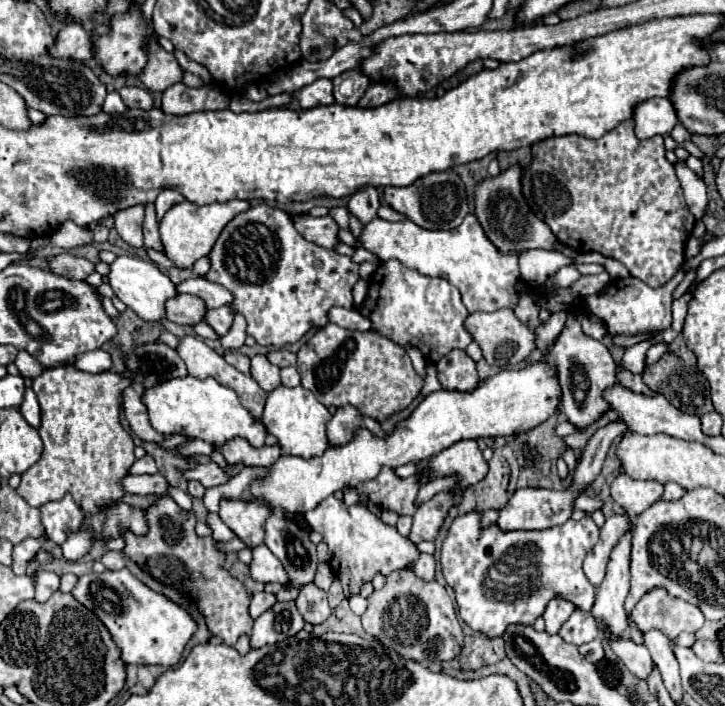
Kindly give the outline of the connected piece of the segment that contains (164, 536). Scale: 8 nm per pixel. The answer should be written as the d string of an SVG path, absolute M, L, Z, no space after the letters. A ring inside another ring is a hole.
M160 496L152 506L146 508L146 524L150 524L146 536L122 532L122 538L126 542L122 554L134 560L146 574L150 574L160 584L170 586L180 594L188 594L204 616L212 636L220 638L224 644L234 646L238 636L250 634L254 620L248 612L248 606L252 596L246 592L246 586L238 578L230 576L230 572L224 570L226 552L216 548L216 540L212 536L200 538L196 534L196 516L182 510L170 496ZM188 580L196 580L198 588L188 592L184 588L184 582Z

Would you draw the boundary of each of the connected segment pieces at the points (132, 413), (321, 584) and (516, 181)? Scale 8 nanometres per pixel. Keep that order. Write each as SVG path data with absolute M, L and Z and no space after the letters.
M126 388L124 390L124 402L122 402L124 414L130 422L130 428L136 432L136 436L140 436L146 442L162 442L166 436L158 434L148 420L148 412L146 406L142 404L140 396L134 392L134 388Z
M320 562L320 564L318 564L318 570L316 570L314 584L316 584L318 588L322 588L322 590L328 590L330 584L332 584L332 580L334 580L334 574L332 574L330 566L328 566L326 562Z
M512 166L510 170L502 172L496 178L486 178L476 188L476 216L484 226L486 236L498 246L500 252L508 252L508 250L524 252L530 248L552 250L556 236L552 234L548 224L544 224L536 214L530 214L528 204L520 192L520 176L522 170Z

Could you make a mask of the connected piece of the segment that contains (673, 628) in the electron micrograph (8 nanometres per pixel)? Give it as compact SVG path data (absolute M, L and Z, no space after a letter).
M654 588L642 596L642 600L630 612L630 620L640 632L662 628L662 632L676 640L676 636L684 630L696 632L704 624L704 614L698 606L668 596L664 588Z

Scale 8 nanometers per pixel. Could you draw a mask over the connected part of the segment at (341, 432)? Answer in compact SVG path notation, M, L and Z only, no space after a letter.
M342 406L336 410L332 420L328 422L328 428L326 428L328 444L330 446L346 444L346 440L350 440L350 436L354 436L354 432L358 432L358 428L366 428L366 430L374 432L374 436L386 436L382 426L374 418L360 414L354 406Z

